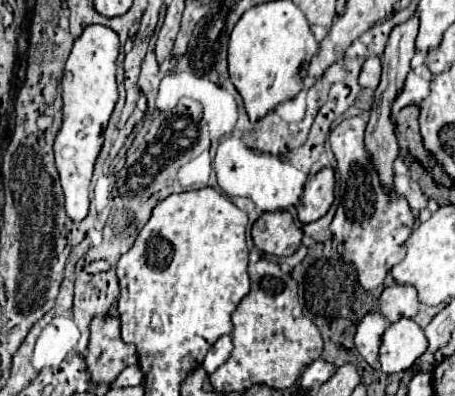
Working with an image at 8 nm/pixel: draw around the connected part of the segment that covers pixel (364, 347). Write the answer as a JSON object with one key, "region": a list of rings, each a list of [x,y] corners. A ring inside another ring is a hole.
{"region":[[[367,313],[361,323],[357,325],[355,333],[355,347],[361,353],[361,357],[373,367],[379,369],[379,347],[381,347],[381,335],[385,331],[383,319],[377,313]]]}

